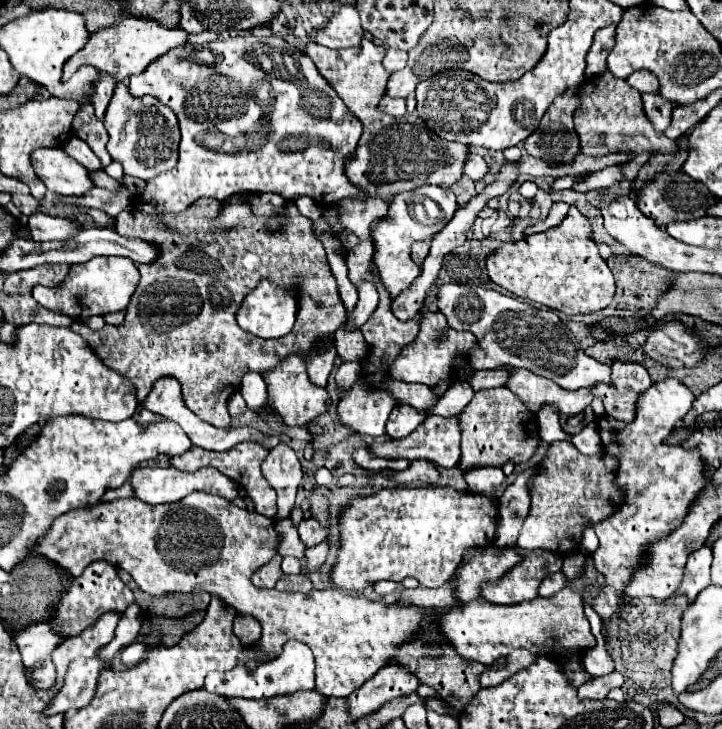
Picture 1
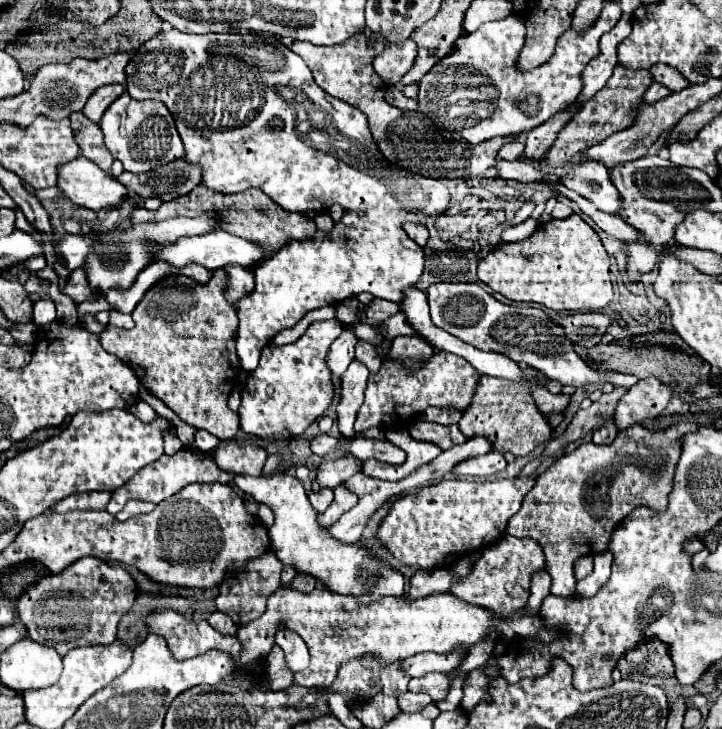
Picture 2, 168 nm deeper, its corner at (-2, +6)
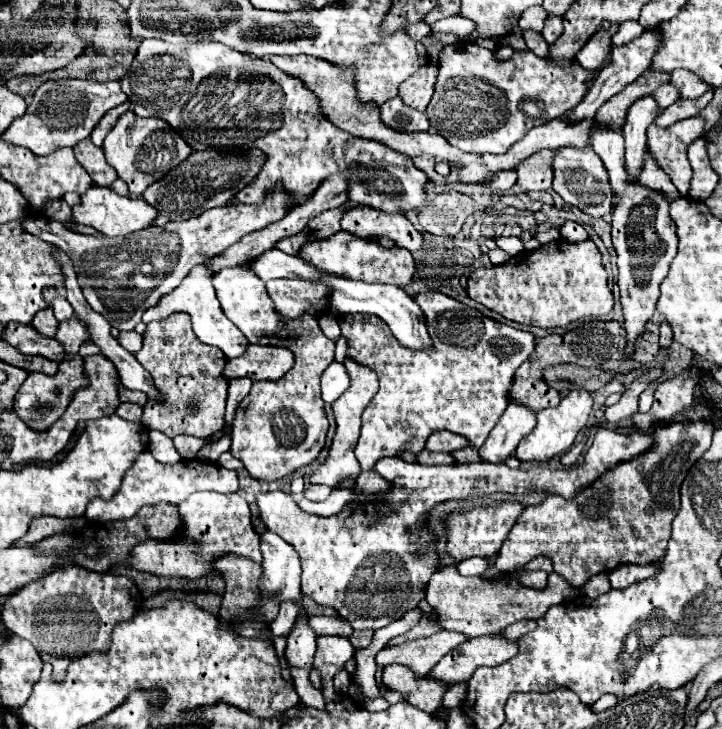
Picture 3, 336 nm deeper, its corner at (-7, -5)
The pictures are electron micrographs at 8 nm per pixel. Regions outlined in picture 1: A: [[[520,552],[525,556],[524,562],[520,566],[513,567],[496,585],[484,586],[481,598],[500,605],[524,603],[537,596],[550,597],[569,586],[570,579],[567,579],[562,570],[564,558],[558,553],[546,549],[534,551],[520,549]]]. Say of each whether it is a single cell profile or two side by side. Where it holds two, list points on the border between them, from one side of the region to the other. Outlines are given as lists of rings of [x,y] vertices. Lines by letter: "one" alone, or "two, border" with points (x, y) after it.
A: two, border (562, 570), (549, 574), (540, 583), (537, 589), (538, 595)

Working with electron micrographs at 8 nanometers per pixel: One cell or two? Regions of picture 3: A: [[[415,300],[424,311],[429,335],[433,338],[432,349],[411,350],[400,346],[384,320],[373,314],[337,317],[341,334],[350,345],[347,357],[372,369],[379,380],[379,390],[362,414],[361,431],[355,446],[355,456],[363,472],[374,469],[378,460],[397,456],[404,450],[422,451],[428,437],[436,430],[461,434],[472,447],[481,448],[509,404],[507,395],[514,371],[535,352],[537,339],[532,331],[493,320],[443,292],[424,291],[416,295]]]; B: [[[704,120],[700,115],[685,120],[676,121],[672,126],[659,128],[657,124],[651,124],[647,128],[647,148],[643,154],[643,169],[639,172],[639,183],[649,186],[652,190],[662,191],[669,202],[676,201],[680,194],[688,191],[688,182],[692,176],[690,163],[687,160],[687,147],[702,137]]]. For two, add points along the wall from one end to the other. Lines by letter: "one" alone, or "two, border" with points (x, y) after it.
A: one
B: two, border (647, 147), (656, 160), (656, 164), (667, 175), (679, 195)

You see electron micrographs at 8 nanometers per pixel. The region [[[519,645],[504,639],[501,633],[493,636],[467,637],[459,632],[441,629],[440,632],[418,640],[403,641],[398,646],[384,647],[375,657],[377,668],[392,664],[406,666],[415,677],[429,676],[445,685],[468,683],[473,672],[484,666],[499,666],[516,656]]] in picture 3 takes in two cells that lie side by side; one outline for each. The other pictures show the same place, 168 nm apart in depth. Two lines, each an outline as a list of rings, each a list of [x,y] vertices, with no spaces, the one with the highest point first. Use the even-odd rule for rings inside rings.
[[[441,629],[440,632],[418,640],[403,641],[398,646],[384,647],[375,657],[377,668],[392,664],[406,666],[415,677],[422,678],[431,672],[448,652],[467,640],[467,635]]]
[[[501,633],[467,637],[464,643],[442,657],[427,676],[445,685],[468,683],[478,668],[499,666],[514,658],[518,650],[519,645],[504,639]]]

